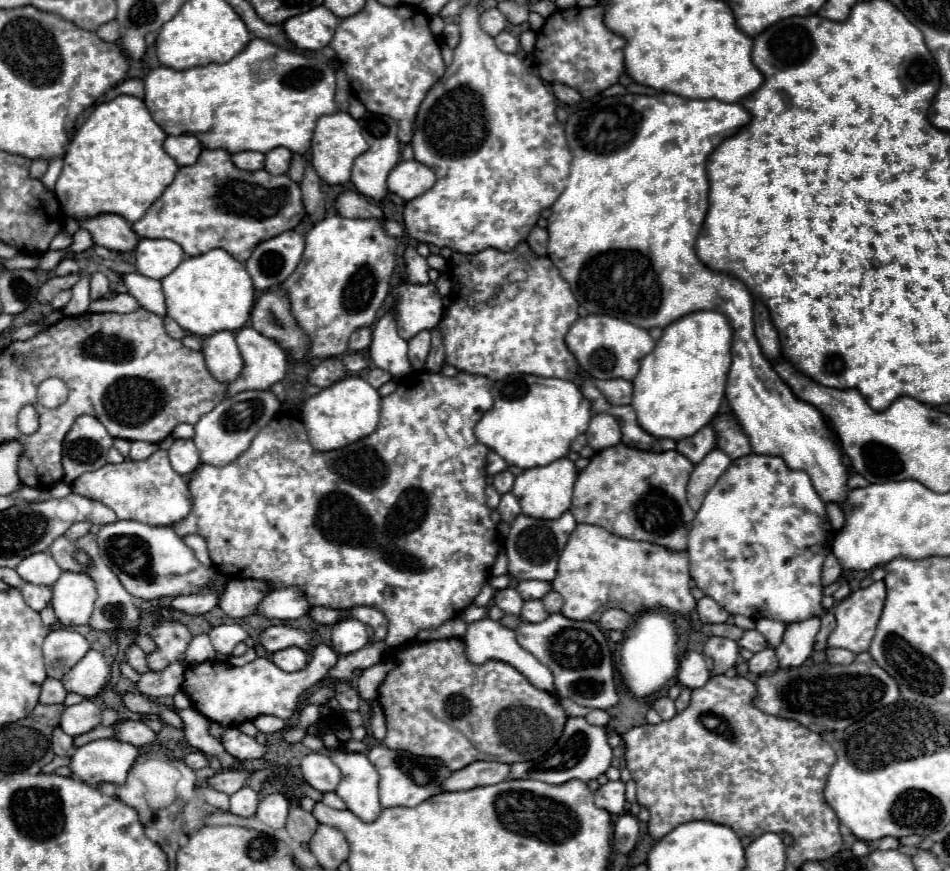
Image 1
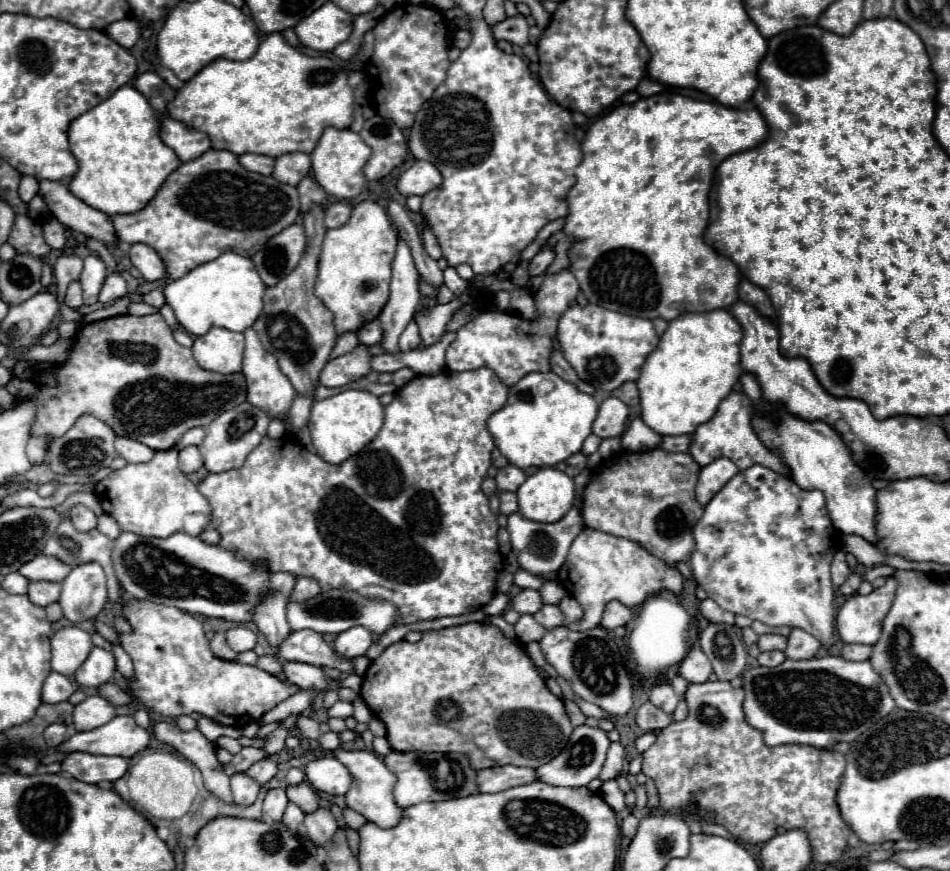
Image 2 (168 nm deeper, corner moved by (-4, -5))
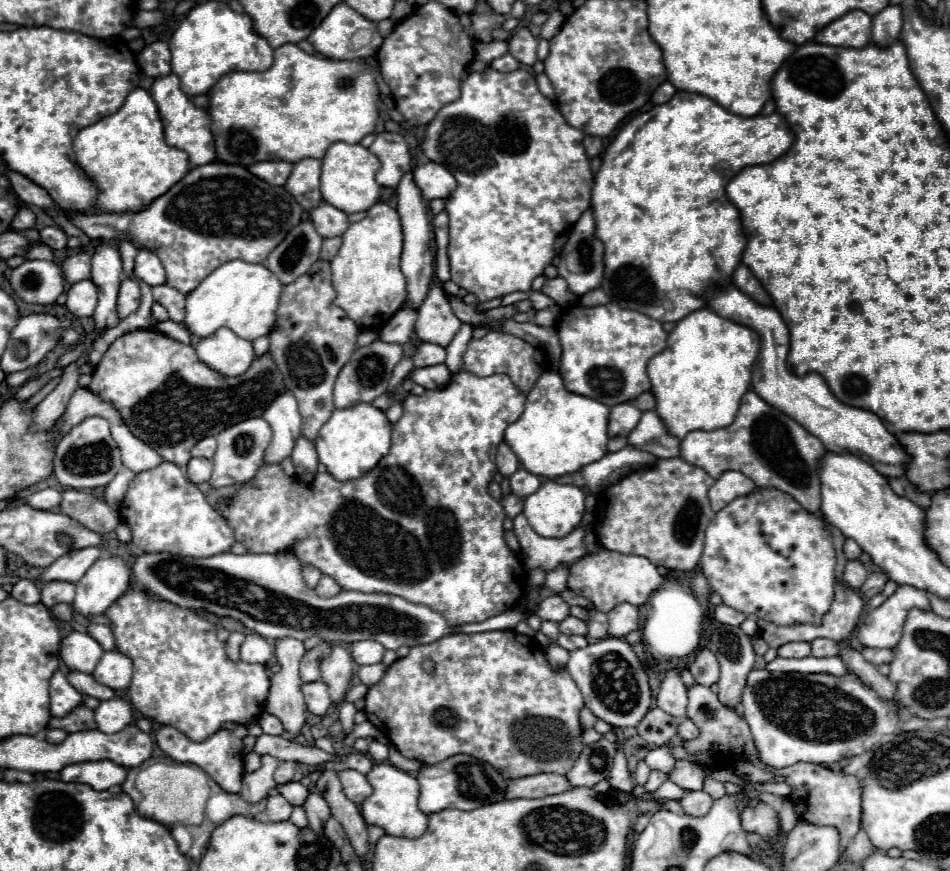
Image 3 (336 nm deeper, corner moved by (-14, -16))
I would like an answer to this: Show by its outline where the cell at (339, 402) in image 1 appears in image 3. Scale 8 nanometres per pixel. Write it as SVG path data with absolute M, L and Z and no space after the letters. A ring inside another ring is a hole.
M356 404L352 408L334 410L330 420L320 428L320 440L316 440L318 460L340 482L362 478L380 462L380 458L388 454L390 434L392 424L388 422L386 414L372 404Z

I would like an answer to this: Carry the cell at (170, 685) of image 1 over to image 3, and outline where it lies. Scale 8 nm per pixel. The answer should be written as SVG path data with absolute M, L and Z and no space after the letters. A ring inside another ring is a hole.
M88 624L88 634L98 640L98 644L104 648L104 650L114 650L114 636L112 636L112 630L110 626L106 624Z

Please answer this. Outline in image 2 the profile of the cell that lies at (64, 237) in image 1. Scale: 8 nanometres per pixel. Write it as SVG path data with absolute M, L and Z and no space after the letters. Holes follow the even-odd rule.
M50 219L48 223L44 223L44 239L52 249L62 249L66 245L64 227L58 219Z

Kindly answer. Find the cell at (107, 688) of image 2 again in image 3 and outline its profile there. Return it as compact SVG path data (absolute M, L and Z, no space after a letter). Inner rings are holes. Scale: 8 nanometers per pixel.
M70 670L66 674L68 682L80 692L80 694L86 694L86 696L94 696L98 700L110 700L114 698L114 690L112 688L104 688L102 684L98 684L92 674L84 674L84 672L76 672L76 670Z

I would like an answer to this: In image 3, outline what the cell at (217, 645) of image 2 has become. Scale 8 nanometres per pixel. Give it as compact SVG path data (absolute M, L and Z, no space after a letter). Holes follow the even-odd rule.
M232 632L230 638L228 638L228 656L232 660L238 660L238 650L240 650L240 644L244 640L244 634L242 632Z

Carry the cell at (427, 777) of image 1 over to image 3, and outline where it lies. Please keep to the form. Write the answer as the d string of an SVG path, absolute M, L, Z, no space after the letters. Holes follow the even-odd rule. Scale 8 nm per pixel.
M456 754L446 758L440 764L422 766L418 772L420 780L420 800L418 806L424 814L434 814L446 808L458 808L458 810L474 810L484 804L492 804L498 800L504 800L504 788L508 786L508 780L496 772L488 762L482 762L468 754Z

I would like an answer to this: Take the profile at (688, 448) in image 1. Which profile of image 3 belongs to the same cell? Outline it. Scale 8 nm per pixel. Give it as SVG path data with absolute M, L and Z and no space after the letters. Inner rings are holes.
M654 410L642 412L640 422L628 434L628 444L654 454L656 458L680 456L680 440L666 430L662 418Z

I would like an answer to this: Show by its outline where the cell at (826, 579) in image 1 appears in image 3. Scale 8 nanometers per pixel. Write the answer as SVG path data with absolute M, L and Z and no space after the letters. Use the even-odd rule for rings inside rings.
M850 560L850 562L846 564L844 582L846 582L850 588L858 590L858 588L864 584L866 578L868 578L868 570L866 570L866 566L864 566L860 560Z

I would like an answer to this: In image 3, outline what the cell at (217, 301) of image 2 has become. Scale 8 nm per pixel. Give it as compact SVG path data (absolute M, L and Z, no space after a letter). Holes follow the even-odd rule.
M230 260L218 266L202 284L186 298L186 328L194 336L210 336L226 326L244 340L256 340L270 334L276 322L276 308L282 294L282 284L268 272L264 264L250 264L244 260Z

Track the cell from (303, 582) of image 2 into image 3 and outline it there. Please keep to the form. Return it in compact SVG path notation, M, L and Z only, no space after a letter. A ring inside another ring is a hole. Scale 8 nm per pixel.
M322 576L318 586L316 586L316 594L318 596L324 596L324 598L330 598L330 596L336 596L342 588L336 584L336 580L332 580L330 576Z

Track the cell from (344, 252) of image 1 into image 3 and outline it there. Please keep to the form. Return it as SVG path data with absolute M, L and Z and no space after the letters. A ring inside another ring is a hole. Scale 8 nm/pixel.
M376 202L366 218L348 226L342 234L342 246L332 266L332 286L336 288L334 304L340 306L362 330L382 328L406 300L406 278L400 270L402 226L398 212L388 202Z

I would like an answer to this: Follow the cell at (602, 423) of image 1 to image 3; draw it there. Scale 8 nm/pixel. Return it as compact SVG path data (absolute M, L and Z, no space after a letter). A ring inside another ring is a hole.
M632 402L616 404L612 408L612 414L610 414L610 426L608 426L610 438L614 438L614 436L628 436L630 430L638 424L640 416L642 416L642 412Z

